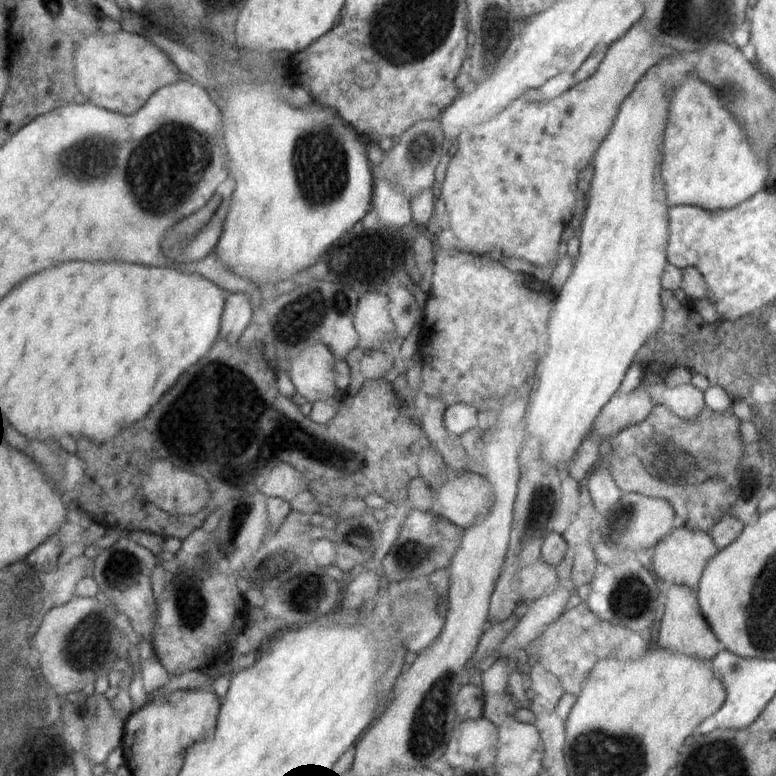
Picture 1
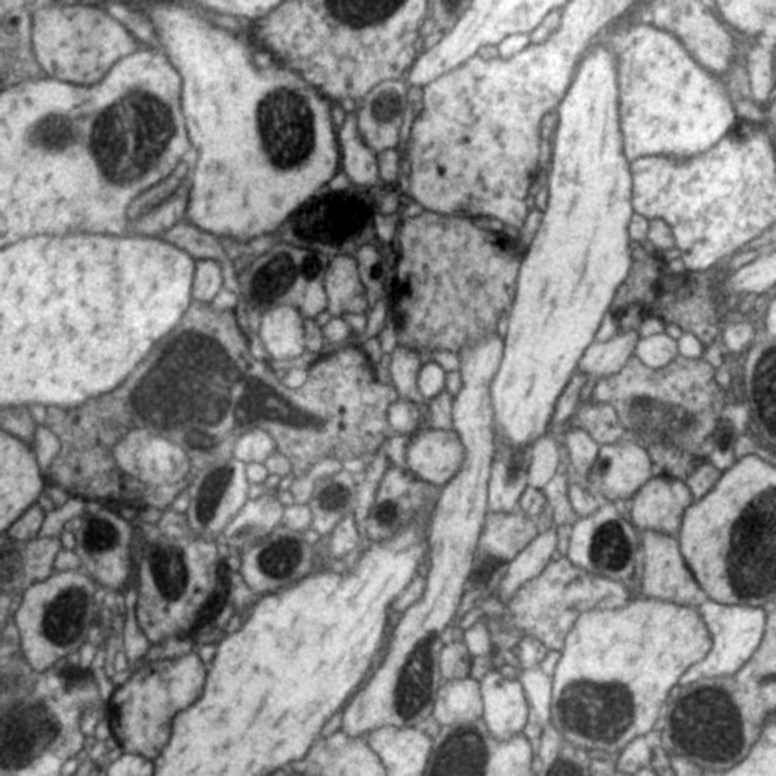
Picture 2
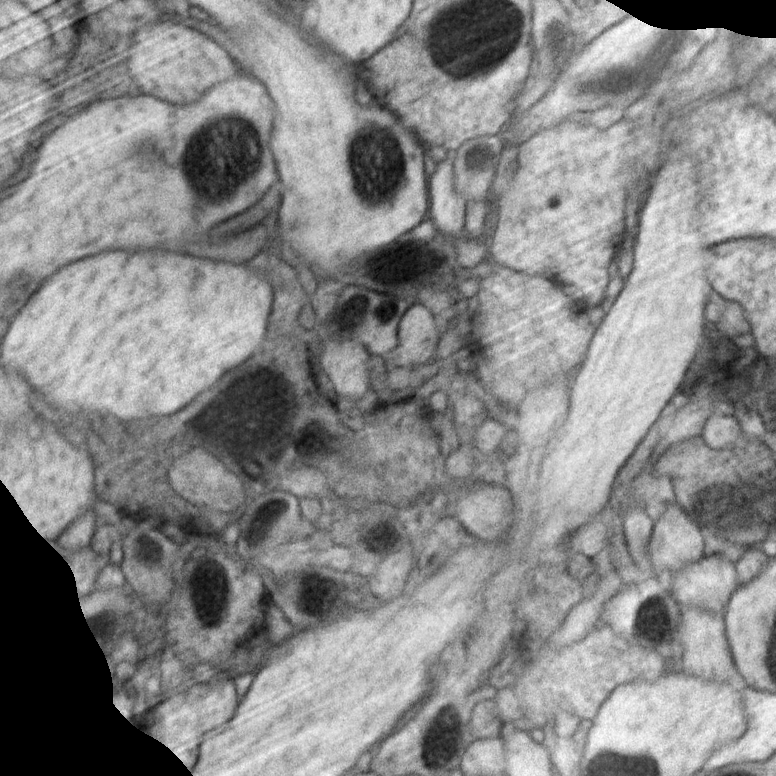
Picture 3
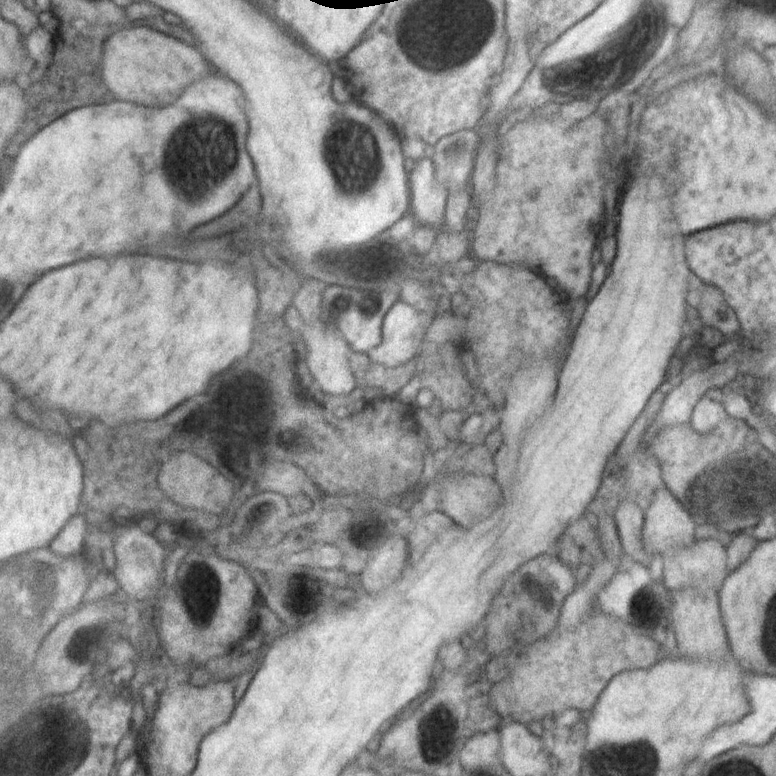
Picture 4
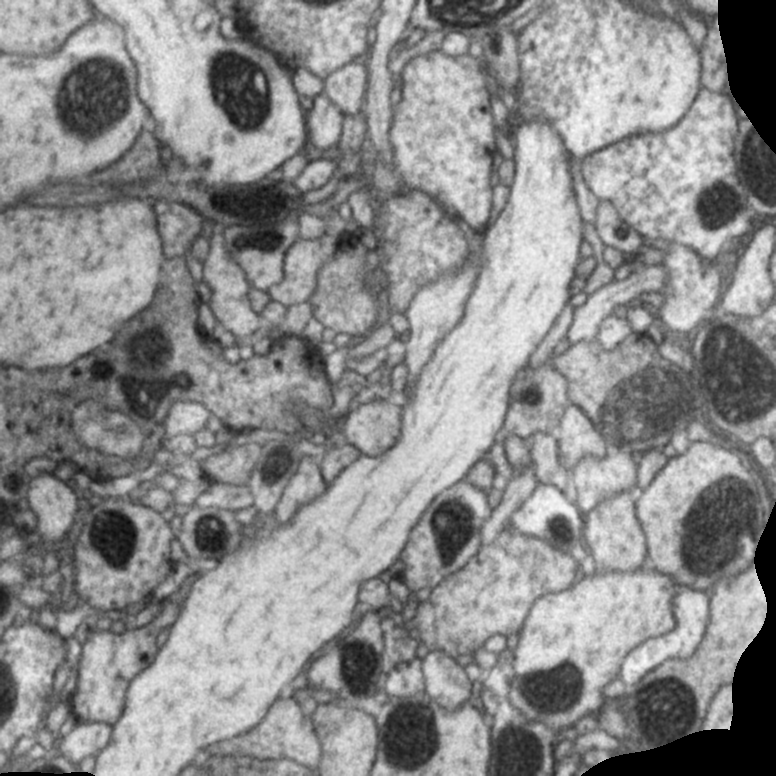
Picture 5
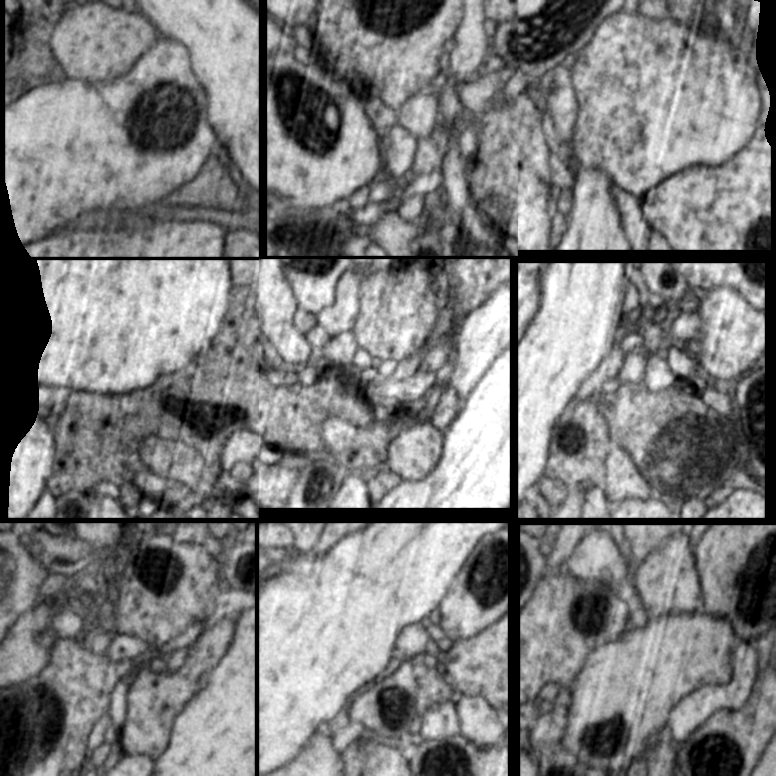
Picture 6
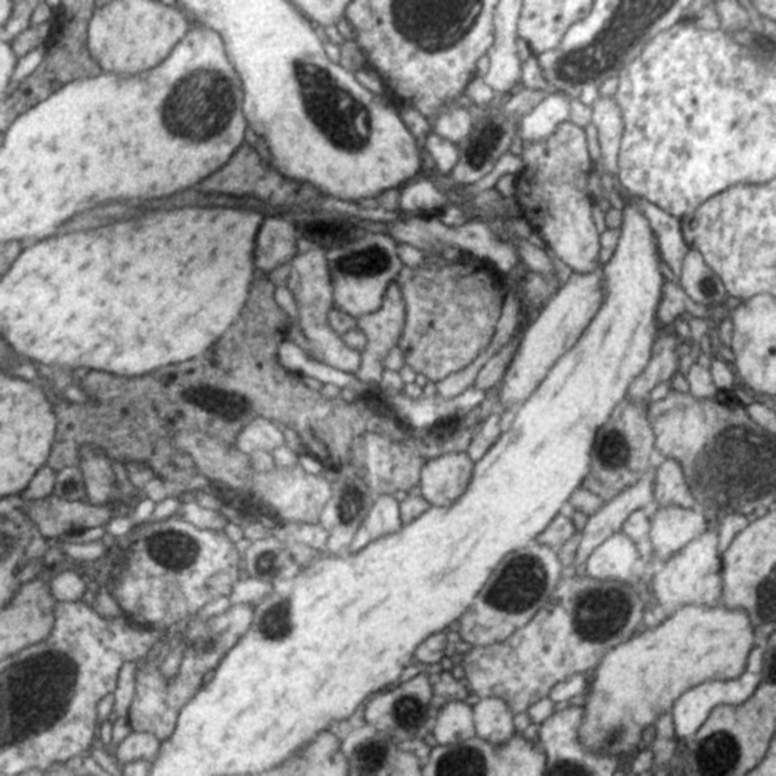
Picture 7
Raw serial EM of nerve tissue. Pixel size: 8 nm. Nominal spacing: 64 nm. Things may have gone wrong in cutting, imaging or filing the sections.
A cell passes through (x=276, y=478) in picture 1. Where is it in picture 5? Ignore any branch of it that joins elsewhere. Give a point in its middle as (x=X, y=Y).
(x=189, y=418)

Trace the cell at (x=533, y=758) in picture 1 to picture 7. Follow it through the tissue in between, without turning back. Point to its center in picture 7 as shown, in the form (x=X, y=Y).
(x=494, y=723)

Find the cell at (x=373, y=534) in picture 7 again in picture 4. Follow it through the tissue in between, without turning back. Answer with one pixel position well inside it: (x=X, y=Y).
(x=391, y=561)

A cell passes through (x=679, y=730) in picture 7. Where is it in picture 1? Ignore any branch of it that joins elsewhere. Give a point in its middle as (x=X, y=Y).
(x=750, y=684)

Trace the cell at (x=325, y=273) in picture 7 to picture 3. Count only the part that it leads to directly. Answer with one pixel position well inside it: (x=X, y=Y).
(x=346, y=363)

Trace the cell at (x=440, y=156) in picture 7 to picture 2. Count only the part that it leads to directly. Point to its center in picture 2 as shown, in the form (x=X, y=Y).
(x=359, y=162)

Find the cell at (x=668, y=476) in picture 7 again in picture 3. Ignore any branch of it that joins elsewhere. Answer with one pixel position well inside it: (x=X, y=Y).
(x=675, y=541)

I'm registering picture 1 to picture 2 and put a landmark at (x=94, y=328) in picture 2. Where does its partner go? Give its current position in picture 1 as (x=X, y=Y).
(x=122, y=355)

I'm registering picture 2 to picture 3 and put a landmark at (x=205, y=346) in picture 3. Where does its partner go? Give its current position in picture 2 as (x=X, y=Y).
(x=133, y=320)

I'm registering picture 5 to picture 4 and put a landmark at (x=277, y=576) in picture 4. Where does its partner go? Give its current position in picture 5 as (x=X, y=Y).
(x=194, y=519)

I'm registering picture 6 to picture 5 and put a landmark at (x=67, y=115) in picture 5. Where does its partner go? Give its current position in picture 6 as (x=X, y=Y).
(x=136, y=142)

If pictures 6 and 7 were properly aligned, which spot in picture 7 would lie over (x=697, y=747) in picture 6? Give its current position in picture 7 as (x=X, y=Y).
(x=701, y=742)

